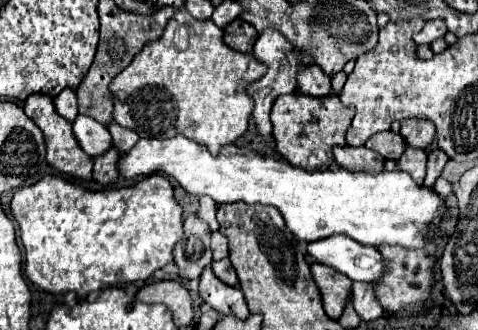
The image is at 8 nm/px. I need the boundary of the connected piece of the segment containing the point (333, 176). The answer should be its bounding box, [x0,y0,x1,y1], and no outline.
[117,134,445,282]

